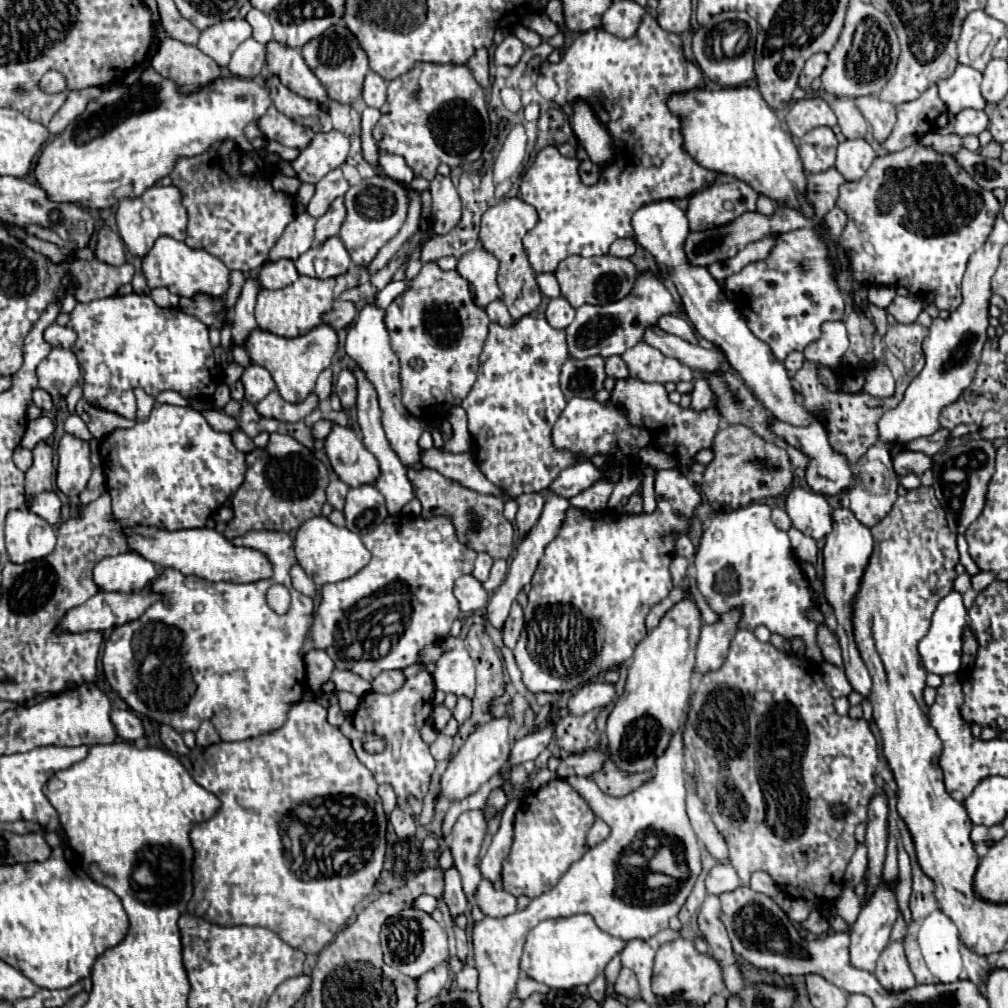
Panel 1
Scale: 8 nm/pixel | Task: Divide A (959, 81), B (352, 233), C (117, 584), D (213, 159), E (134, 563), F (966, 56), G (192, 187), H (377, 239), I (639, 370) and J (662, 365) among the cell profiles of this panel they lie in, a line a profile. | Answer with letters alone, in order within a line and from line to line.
A
B H
C E
D G
F
I J

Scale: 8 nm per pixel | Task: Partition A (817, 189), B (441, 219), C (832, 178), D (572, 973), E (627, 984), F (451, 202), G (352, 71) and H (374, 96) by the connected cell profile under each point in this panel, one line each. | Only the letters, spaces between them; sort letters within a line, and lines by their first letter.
A C
B F
D
E
G
H

